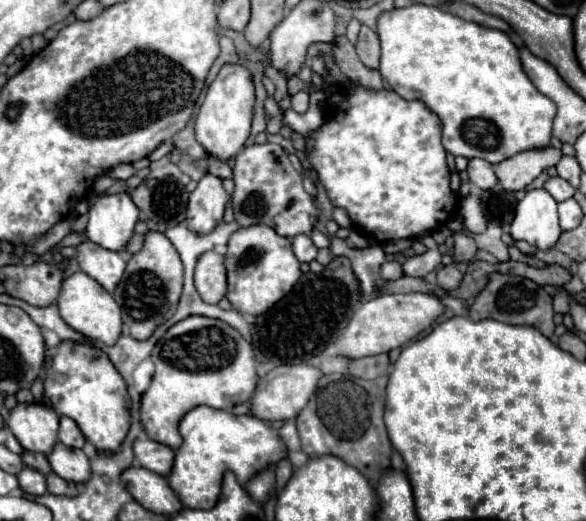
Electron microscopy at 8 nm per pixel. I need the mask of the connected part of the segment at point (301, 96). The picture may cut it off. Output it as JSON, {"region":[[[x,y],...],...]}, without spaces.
{"region":[[[298,91],[296,95],[292,95],[292,109],[296,113],[306,113],[308,111],[308,93],[306,91]]]}

